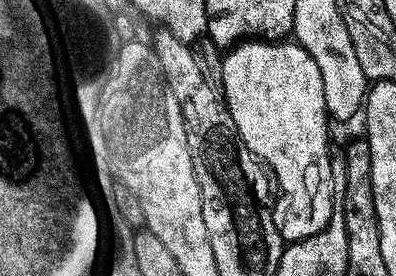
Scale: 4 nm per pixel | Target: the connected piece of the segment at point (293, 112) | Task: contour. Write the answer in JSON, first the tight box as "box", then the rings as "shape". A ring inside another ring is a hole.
{"box":[221,38,337,242],"shape":[[[249,38],[227,49],[223,53],[221,64],[224,83],[222,99],[228,106],[228,113],[234,118],[234,126],[238,126],[238,134],[248,151],[263,161],[267,171],[274,177],[275,187],[277,184],[284,195],[277,200],[275,197],[272,208],[278,234],[286,242],[305,240],[318,234],[330,222],[332,195],[337,187],[332,181],[334,174],[330,170],[330,117],[318,62],[314,62],[314,58],[310,58],[308,51],[298,43]]]}

